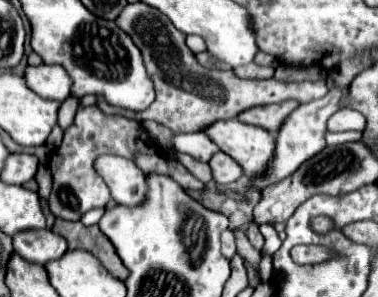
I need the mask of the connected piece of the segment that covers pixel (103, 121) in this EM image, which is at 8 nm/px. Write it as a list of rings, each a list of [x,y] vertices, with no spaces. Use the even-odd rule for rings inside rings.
[[[78,106],[74,124],[64,132],[62,146],[50,156],[54,188],[50,194],[50,210],[56,218],[76,222],[92,208],[104,208],[110,202],[110,190],[94,170],[94,162],[102,154],[118,154],[136,160],[138,154],[158,154],[158,146],[138,120],[122,116],[106,116],[98,106]]]

